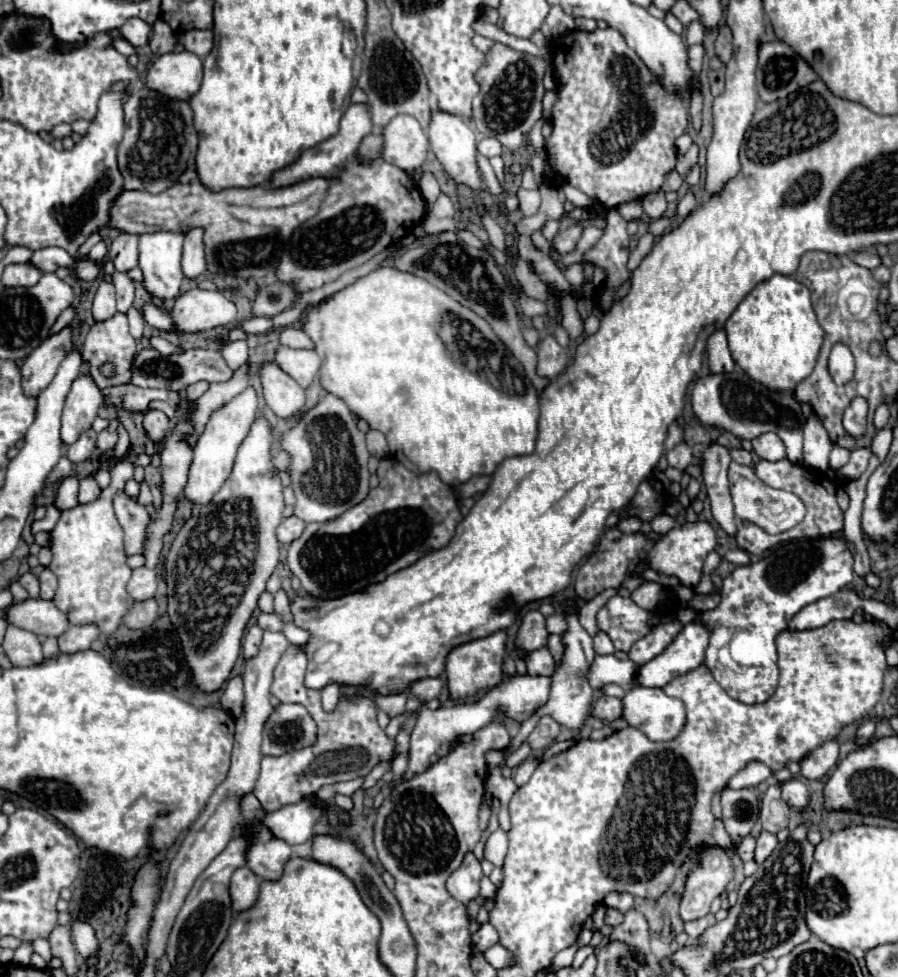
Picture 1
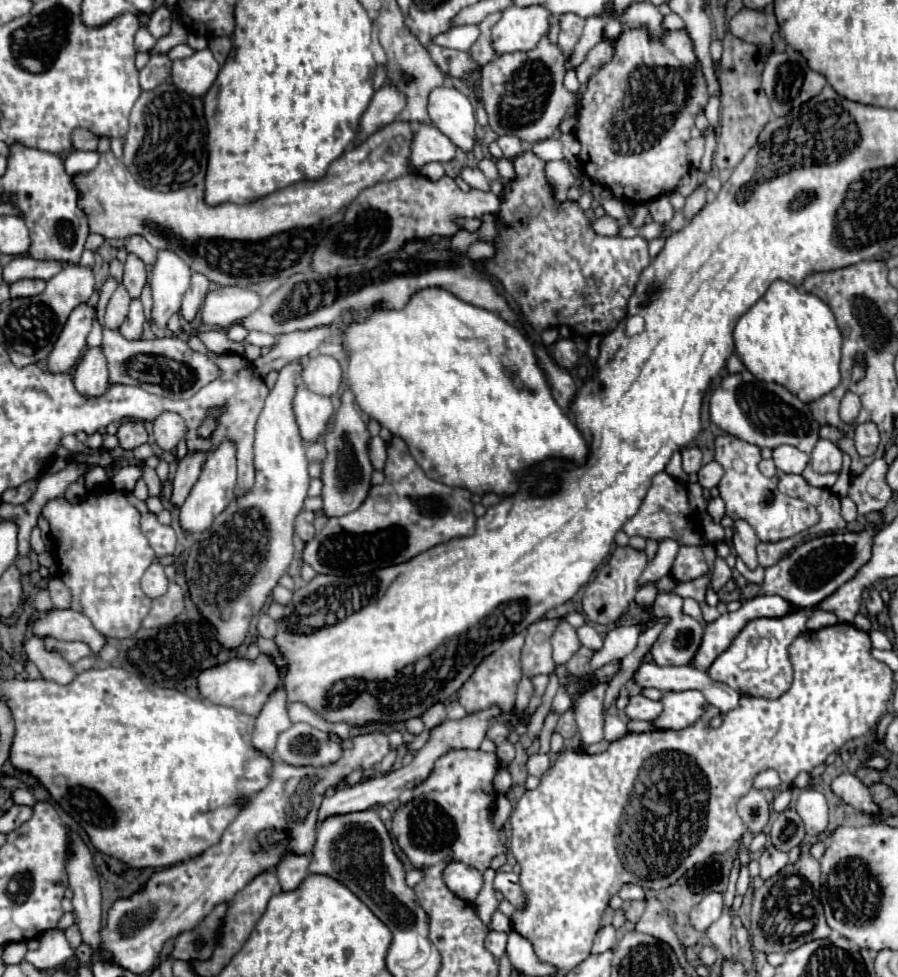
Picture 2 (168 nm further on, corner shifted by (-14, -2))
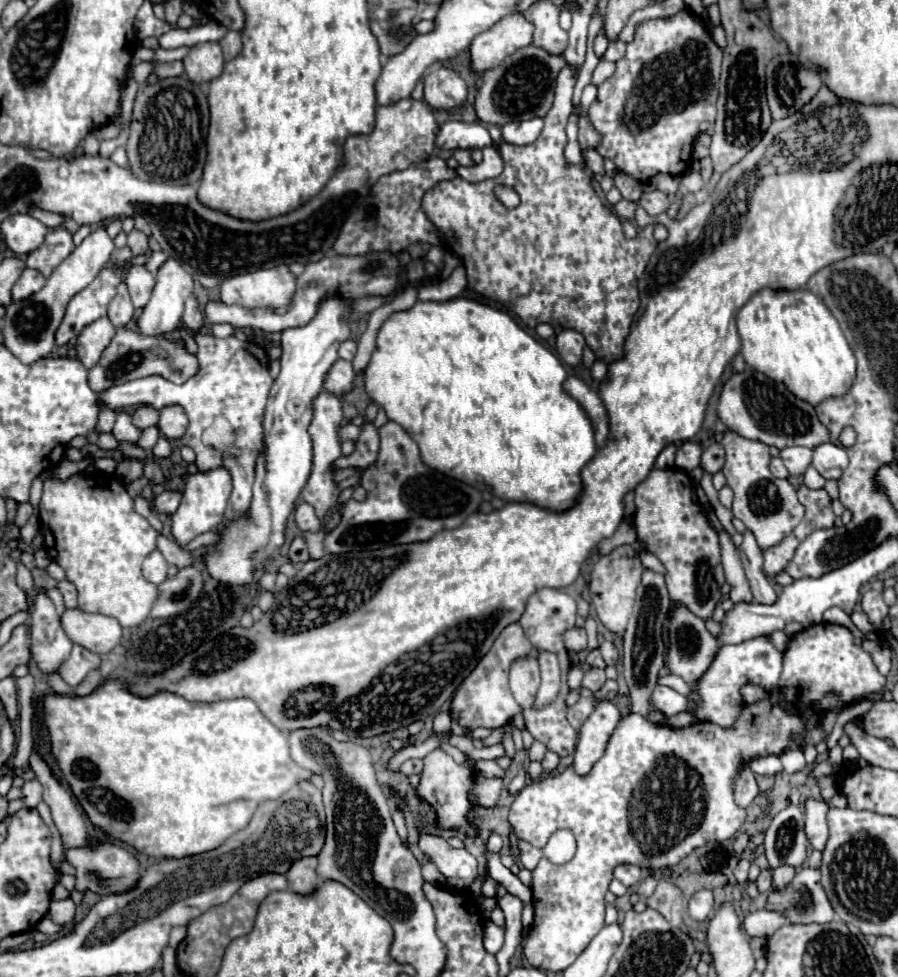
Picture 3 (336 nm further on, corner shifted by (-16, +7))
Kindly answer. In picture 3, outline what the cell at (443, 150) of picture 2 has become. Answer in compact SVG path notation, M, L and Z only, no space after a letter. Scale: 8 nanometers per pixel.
M446 121L438 127L436 145L442 149L484 149L492 145L486 125L480 121L466 123L466 121Z

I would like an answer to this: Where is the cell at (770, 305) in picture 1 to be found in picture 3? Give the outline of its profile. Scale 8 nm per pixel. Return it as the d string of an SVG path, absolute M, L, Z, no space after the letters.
M762 289L738 311L742 357L758 373L784 383L796 397L818 405L830 397L842 397L856 377L856 357L844 339L838 321L810 291Z

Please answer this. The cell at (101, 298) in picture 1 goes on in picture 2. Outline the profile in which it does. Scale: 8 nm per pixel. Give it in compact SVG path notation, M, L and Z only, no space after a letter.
M118 284L118 288L112 294L112 298L106 306L106 312L104 312L104 328L116 330L128 314L128 304L130 304L130 296L126 294L126 288L122 284Z

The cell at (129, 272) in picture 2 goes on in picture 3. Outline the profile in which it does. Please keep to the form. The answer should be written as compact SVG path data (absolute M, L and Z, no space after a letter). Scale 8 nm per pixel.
M132 229L132 231L128 233L128 247L130 247L136 255L140 255L140 253L144 253L144 251L148 249L148 237L146 237L142 231Z

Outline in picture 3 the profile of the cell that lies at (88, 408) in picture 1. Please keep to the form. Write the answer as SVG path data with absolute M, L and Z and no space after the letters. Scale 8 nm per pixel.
M100 317L80 331L80 335L76 339L76 351L78 351L78 359L82 361L84 367L90 369L92 365L96 365L102 351L110 345L114 333L116 333L116 329L108 321L108 317Z

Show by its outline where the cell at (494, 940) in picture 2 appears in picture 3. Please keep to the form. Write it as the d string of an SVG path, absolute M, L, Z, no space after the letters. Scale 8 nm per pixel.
M492 921L484 923L484 949L492 955L496 955L504 945L504 929L494 925Z

